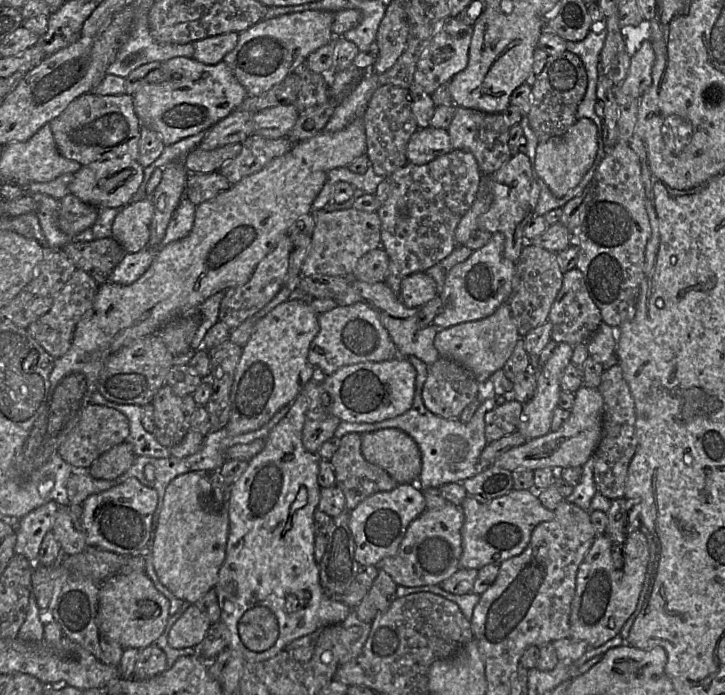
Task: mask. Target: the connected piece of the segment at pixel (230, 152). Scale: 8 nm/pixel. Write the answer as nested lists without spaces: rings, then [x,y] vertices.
[[[240,143],[227,144],[214,150],[192,149],[184,159],[189,173],[211,173],[218,170],[241,152]]]

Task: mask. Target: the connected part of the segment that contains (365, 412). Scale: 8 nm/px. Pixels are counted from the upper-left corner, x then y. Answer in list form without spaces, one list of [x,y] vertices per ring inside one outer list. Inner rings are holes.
[[[402,357],[381,362],[361,362],[327,375],[323,386],[331,398],[331,411],[341,422],[375,423],[402,415],[412,407],[416,369]]]

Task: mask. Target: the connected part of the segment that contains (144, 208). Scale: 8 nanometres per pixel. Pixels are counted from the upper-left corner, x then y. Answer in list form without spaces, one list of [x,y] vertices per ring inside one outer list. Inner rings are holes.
[[[150,197],[120,208],[112,224],[112,237],[126,253],[139,252],[148,246],[153,212]]]

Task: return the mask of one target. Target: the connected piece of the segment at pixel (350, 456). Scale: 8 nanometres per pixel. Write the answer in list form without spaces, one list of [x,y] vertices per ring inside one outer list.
[[[348,433],[340,438],[336,452],[329,460],[335,475],[335,486],[339,487],[345,496],[346,510],[351,511],[361,501],[370,495],[394,489],[398,483],[385,470],[368,462],[361,452],[361,435]]]

